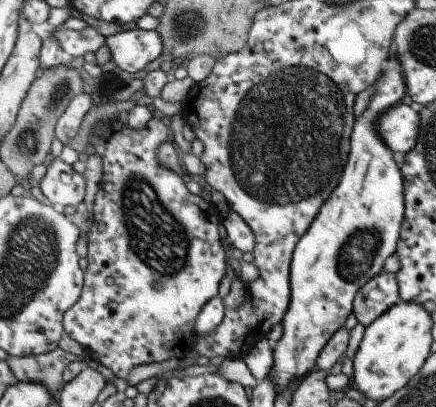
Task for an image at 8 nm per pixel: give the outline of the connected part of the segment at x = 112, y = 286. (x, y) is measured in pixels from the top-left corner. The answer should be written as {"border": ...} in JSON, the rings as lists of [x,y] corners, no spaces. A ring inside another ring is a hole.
{"border":[[[155,114],[143,129],[130,129],[119,120],[112,118],[107,121],[101,121],[103,129],[100,132],[91,130],[89,135],[90,143],[95,147],[97,154],[102,158],[102,179],[100,191],[98,191],[93,203],[94,219],[88,235],[88,251],[86,267],[86,287],[83,288],[82,296],[79,301],[66,313],[64,317],[64,329],[67,335],[77,341],[85,352],[95,352],[102,357],[102,365],[111,369],[116,377],[125,379],[129,371],[137,365],[143,363],[161,363],[167,359],[177,358],[179,360],[188,357],[193,352],[196,331],[193,329],[195,318],[203,304],[217,295],[217,285],[219,280],[224,277],[225,254],[221,248],[219,240],[219,225],[221,216],[217,213],[215,205],[211,200],[204,201],[203,197],[189,193],[185,188],[185,178],[171,171],[165,170],[159,163],[157,157],[158,147],[165,141],[169,141],[168,125],[165,118]]]}

